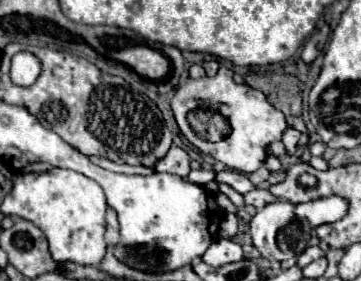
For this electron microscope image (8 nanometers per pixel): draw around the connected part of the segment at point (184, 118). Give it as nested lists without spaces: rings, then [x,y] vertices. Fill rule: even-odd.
[[[220,66],[218,74],[214,78],[204,76],[200,80],[190,78],[188,82],[184,82],[172,98],[172,112],[180,126],[180,132],[190,140],[190,144],[194,144],[202,154],[210,154],[214,160],[226,164],[228,168],[240,170],[240,172],[258,170],[260,164],[264,164],[264,160],[266,160],[264,148],[274,140],[282,140],[282,134],[286,130],[284,114],[280,110],[276,110],[260,90],[254,90],[246,84],[236,84],[232,80],[232,70],[228,70],[226,66]],[[206,104],[208,104],[208,110],[214,110],[228,120],[230,134],[224,136],[224,140],[220,140],[220,142],[210,142],[210,140],[200,138],[188,122],[188,112],[206,108]]]

